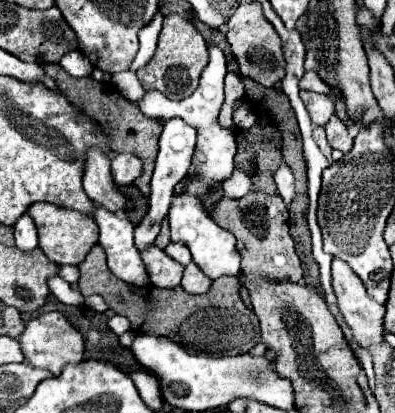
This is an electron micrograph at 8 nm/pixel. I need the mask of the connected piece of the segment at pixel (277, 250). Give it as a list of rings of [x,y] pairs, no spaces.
[[[251,190],[247,196],[233,200],[221,198],[211,212],[211,218],[237,238],[237,252],[241,254],[241,270],[245,274],[267,276],[271,280],[301,280],[301,262],[295,254],[295,242],[287,226],[287,206],[281,196]]]

